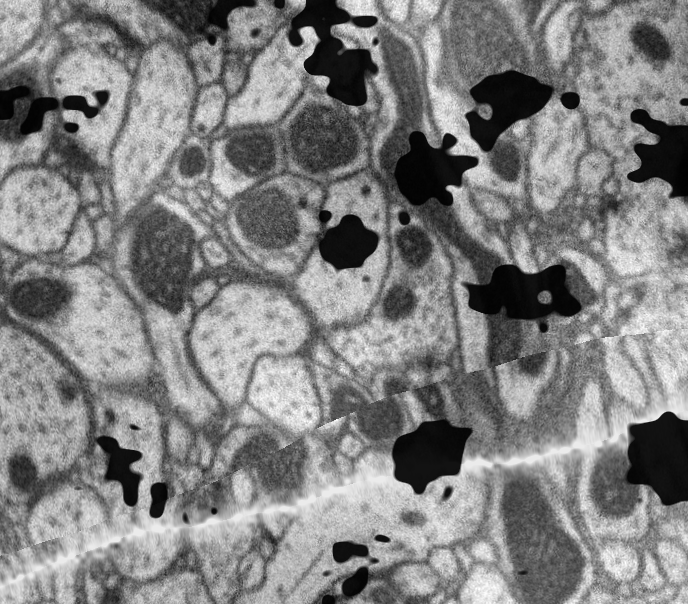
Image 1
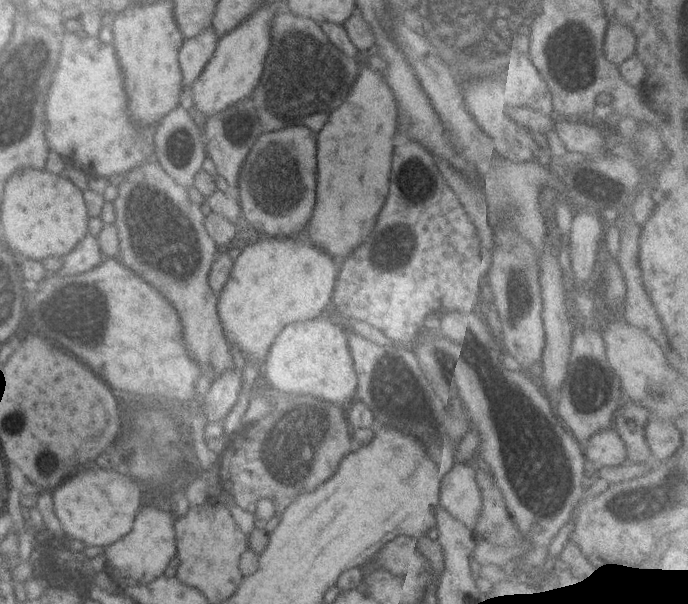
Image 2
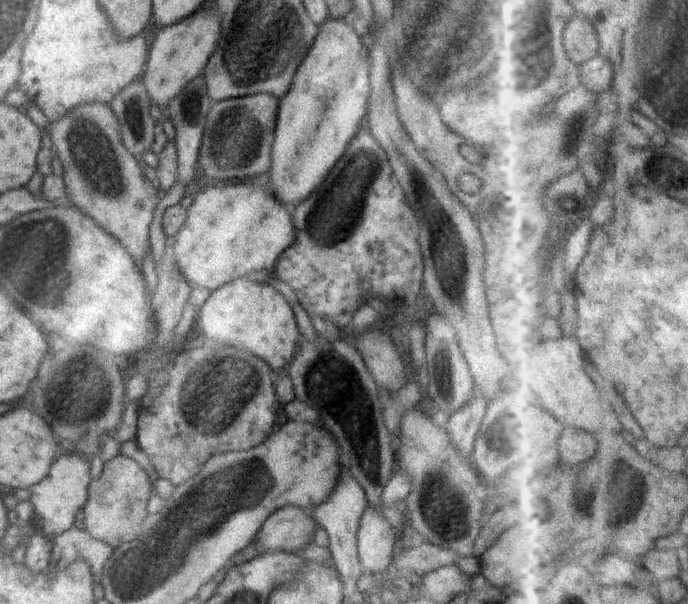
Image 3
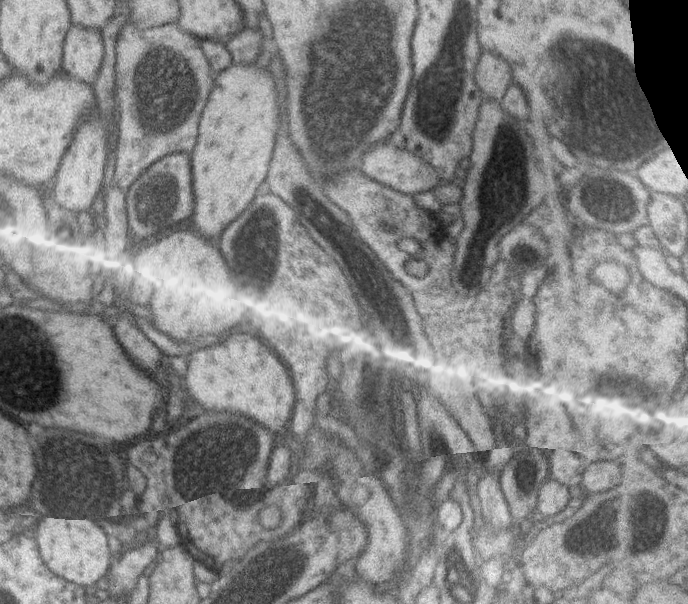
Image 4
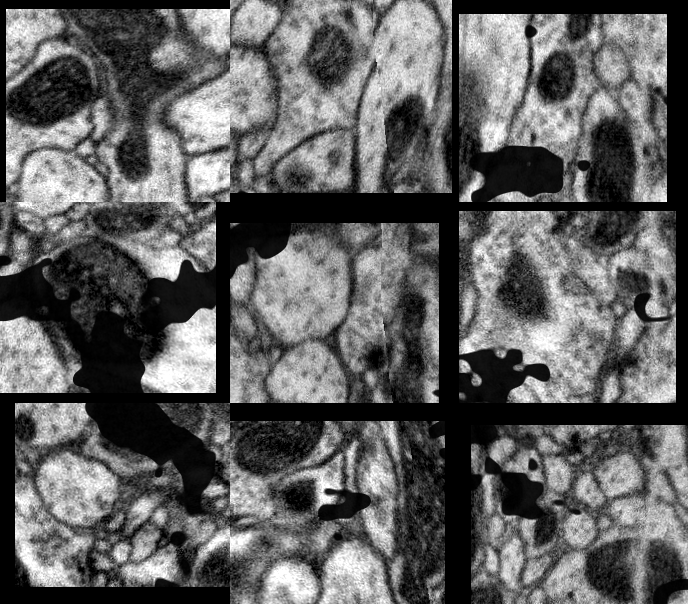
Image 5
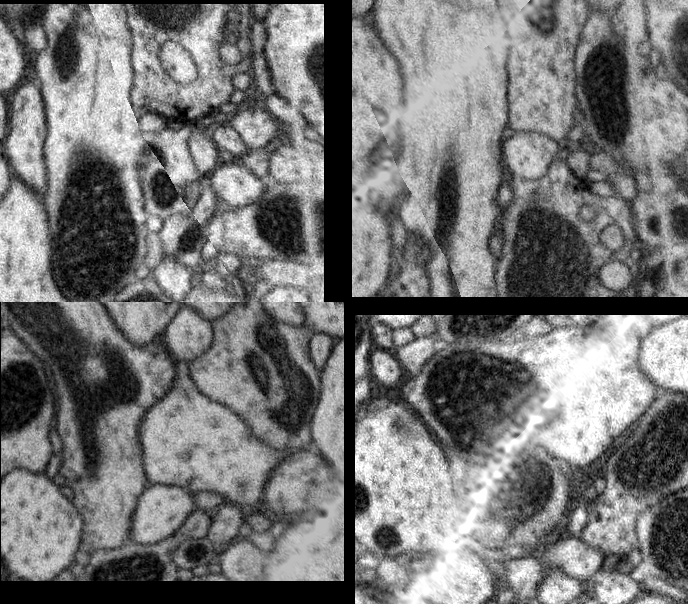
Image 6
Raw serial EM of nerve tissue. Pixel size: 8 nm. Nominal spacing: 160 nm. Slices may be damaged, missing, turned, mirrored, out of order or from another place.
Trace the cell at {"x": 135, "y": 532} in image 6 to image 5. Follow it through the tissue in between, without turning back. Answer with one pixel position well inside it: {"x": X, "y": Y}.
{"x": 216, "y": 172}

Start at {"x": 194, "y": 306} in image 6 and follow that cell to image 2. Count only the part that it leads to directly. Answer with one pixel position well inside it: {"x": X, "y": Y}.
{"x": 195, "y": 6}

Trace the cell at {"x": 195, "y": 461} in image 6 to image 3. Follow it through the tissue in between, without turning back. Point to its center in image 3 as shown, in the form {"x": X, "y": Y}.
{"x": 72, "y": 57}

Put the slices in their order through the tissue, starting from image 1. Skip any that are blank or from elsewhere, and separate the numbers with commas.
1, 2, 3, 4, 5, 6

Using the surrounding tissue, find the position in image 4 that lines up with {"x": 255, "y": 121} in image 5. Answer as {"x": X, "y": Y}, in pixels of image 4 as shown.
{"x": 107, "y": 146}

